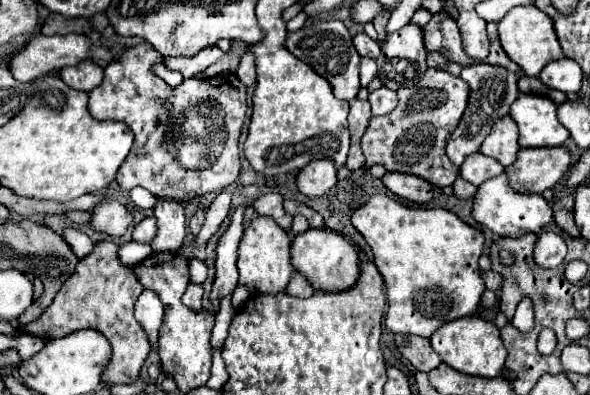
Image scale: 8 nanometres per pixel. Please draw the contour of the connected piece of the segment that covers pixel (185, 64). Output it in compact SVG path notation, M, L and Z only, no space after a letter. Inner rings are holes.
M210 46L210 48L204 48L200 50L198 54L194 56L188 56L188 58L176 58L176 56L162 56L164 58L164 66L168 70L174 70L174 72L180 72L184 78L192 78L200 72L204 72L210 64L214 64L220 56L224 56L224 52L218 48L218 46Z

